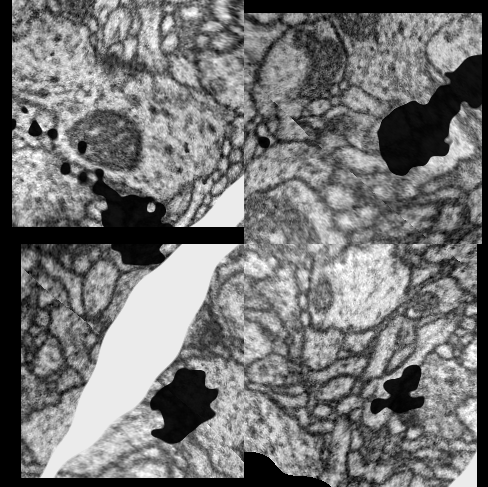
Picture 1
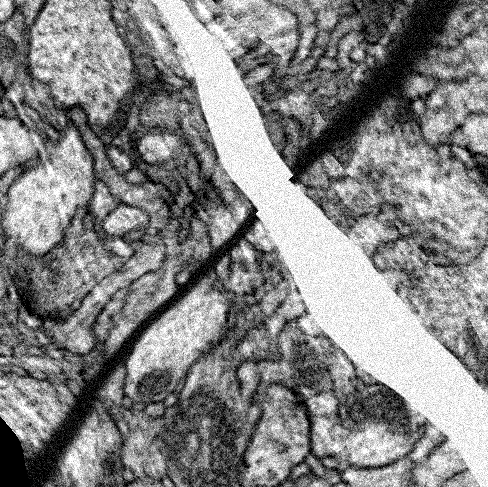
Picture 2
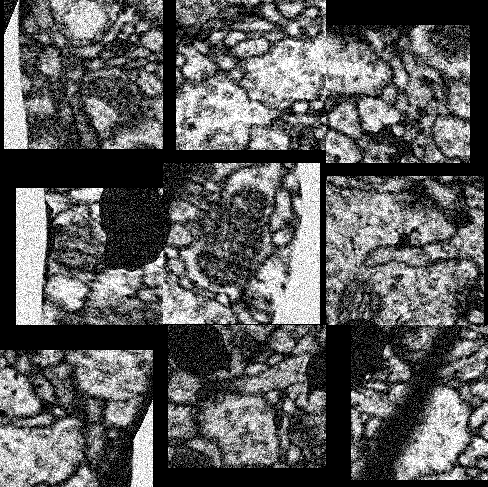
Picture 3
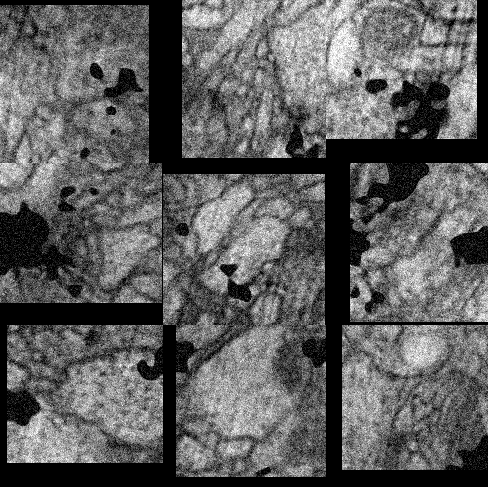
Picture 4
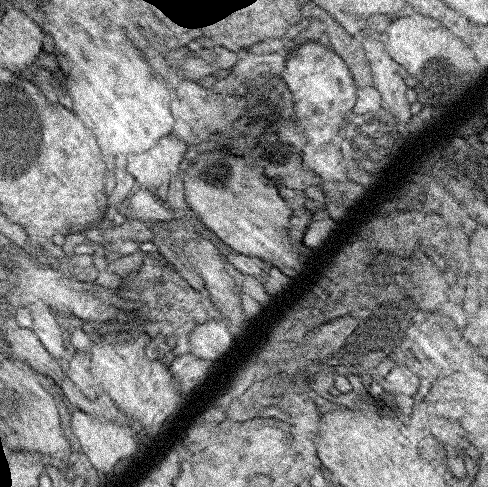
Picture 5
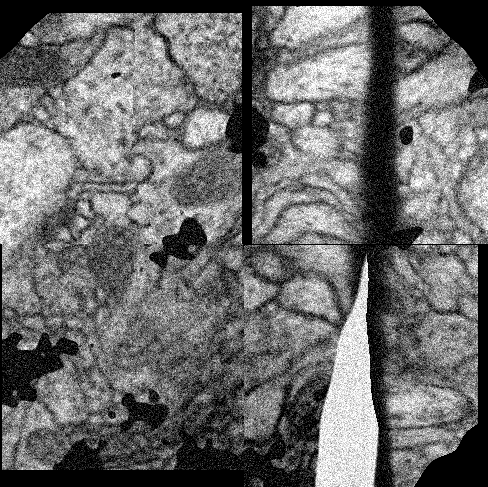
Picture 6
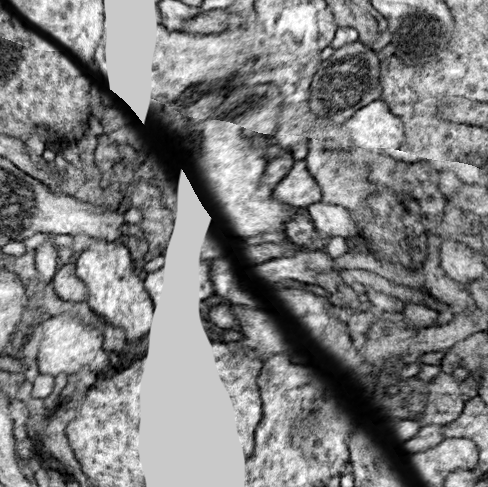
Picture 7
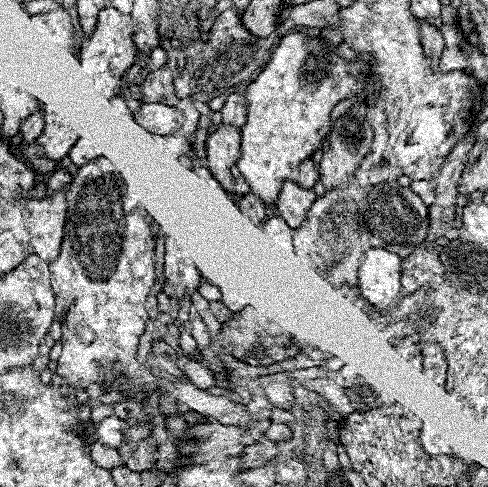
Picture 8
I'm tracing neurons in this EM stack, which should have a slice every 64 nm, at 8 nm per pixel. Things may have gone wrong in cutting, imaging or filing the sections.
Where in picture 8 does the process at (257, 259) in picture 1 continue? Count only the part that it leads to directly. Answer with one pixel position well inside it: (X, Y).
(433, 44)

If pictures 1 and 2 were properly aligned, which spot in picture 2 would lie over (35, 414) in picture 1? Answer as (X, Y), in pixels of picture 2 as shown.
(58, 235)

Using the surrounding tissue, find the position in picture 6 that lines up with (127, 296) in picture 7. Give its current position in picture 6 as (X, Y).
(313, 85)

